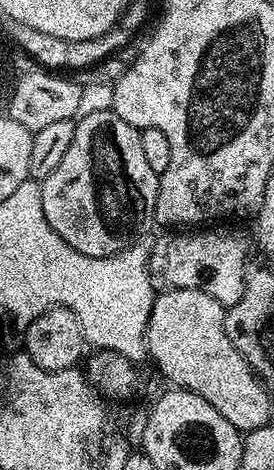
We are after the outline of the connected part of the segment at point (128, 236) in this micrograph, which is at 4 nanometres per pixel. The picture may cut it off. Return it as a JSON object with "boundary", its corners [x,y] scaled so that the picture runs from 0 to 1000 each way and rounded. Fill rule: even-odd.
{"boundary":[[[412,234],[328,240],[288,247],[255,319],[226,332],[212,360],[146,389],[153,453],[168,453],[182,487],[197,487],[255,530],[285,530],[285,538],[314,538],[314,547],[401,547],[471,526],[522,494],[511,489],[558,472],[580,400],[584,377],[533,343],[507,277],[445,257]]]}

